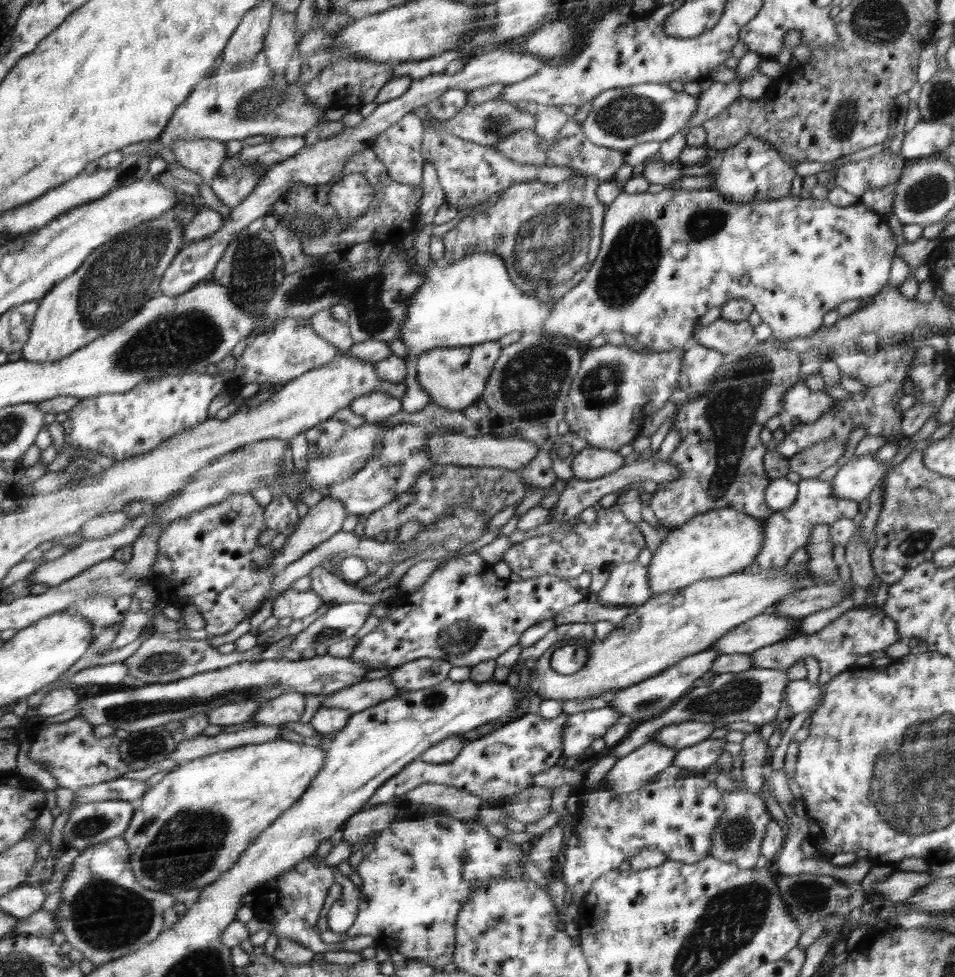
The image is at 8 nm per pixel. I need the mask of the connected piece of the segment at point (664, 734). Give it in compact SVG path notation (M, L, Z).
M679 722L665 726L655 732L653 740L665 744L668 748L680 750L694 746L703 740L710 738L710 734L716 728L711 722Z

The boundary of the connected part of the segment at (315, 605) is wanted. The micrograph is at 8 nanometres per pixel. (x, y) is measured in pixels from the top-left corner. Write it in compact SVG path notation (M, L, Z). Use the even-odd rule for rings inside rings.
M290 589L275 598L273 615L278 619L289 616L292 620L298 620L314 614L321 604L321 596L314 591Z

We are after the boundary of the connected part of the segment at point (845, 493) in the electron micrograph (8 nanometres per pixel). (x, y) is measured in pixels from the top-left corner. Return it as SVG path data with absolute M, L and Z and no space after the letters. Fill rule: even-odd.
M876 454L852 457L841 470L836 472L832 482L832 493L838 499L862 502L869 498L878 481L885 474L884 463L876 460Z

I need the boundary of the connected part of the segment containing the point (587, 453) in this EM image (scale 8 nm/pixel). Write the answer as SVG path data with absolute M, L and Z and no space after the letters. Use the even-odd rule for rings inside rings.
M597 447L584 448L574 456L572 462L573 478L595 480L625 467L619 452Z

